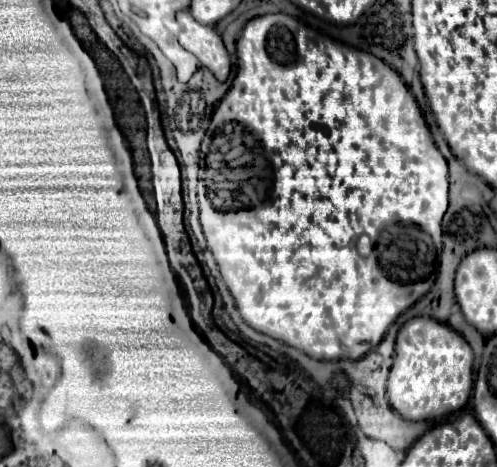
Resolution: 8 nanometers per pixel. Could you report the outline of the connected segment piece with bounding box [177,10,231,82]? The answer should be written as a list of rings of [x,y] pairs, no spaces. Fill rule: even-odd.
[[[189,10],[179,12],[177,22],[181,26],[179,44],[195,54],[201,66],[211,70],[219,82],[225,82],[231,72],[231,62],[217,30],[213,26],[199,24]]]

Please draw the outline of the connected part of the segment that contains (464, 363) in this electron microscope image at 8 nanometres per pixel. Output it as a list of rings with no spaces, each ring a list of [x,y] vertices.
[[[427,316],[411,318],[401,326],[387,380],[387,400],[405,420],[435,420],[461,410],[473,384],[473,350],[461,334]]]

